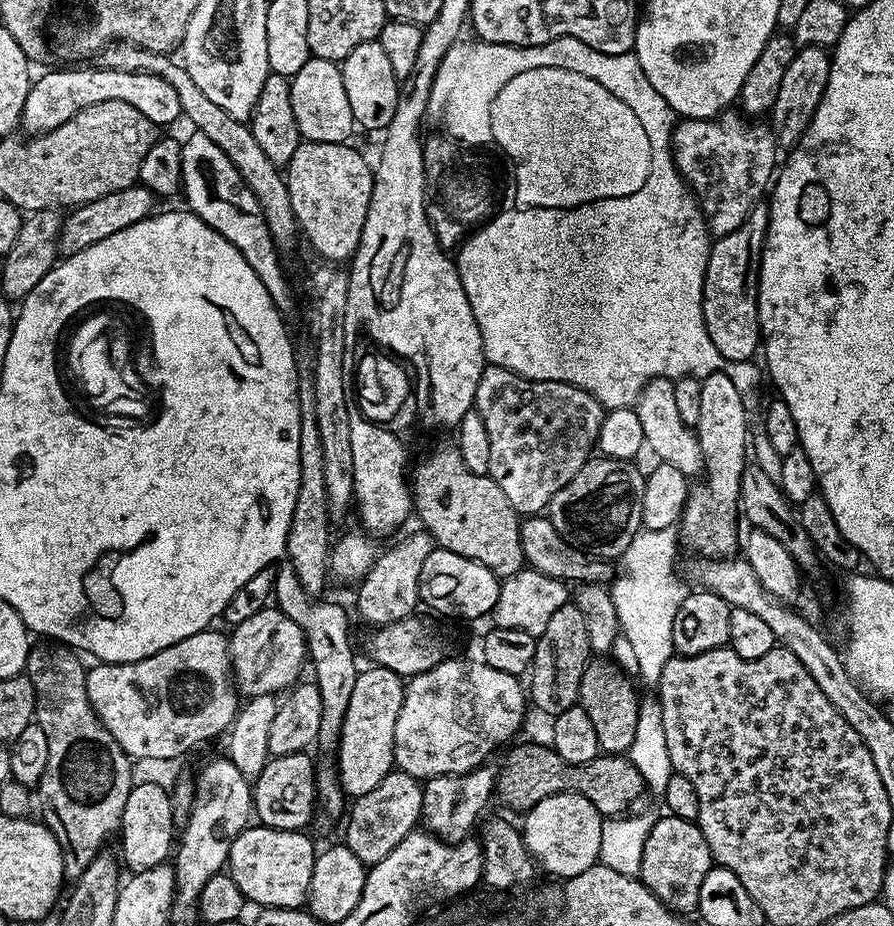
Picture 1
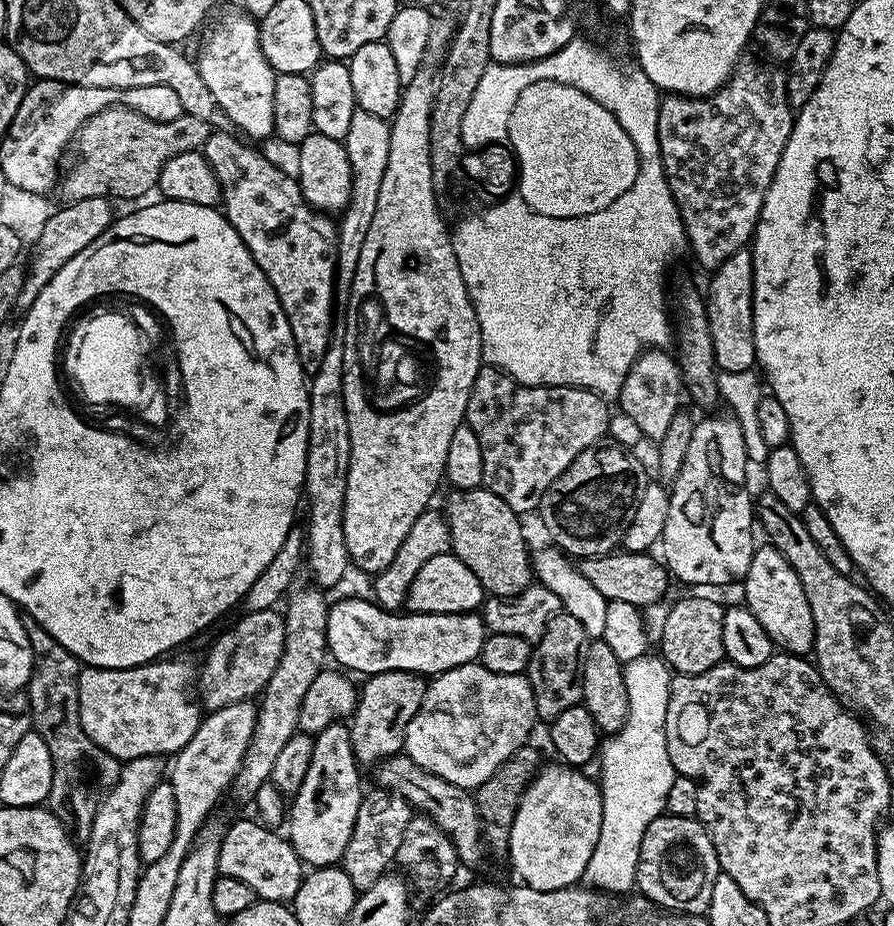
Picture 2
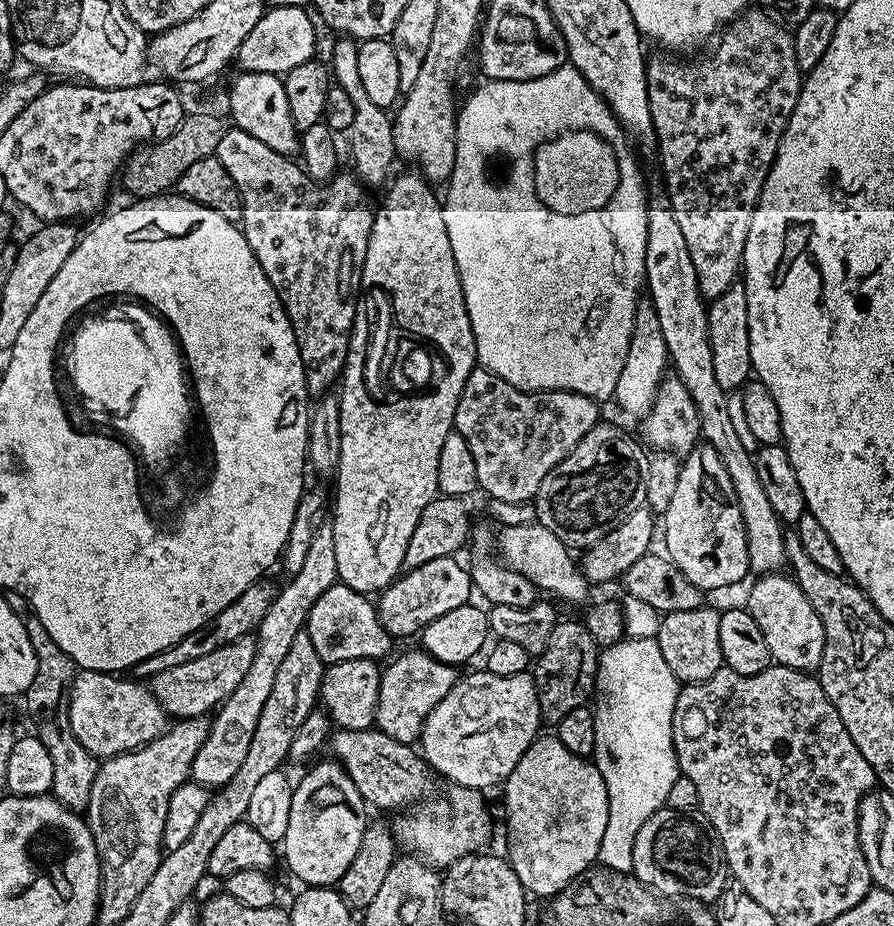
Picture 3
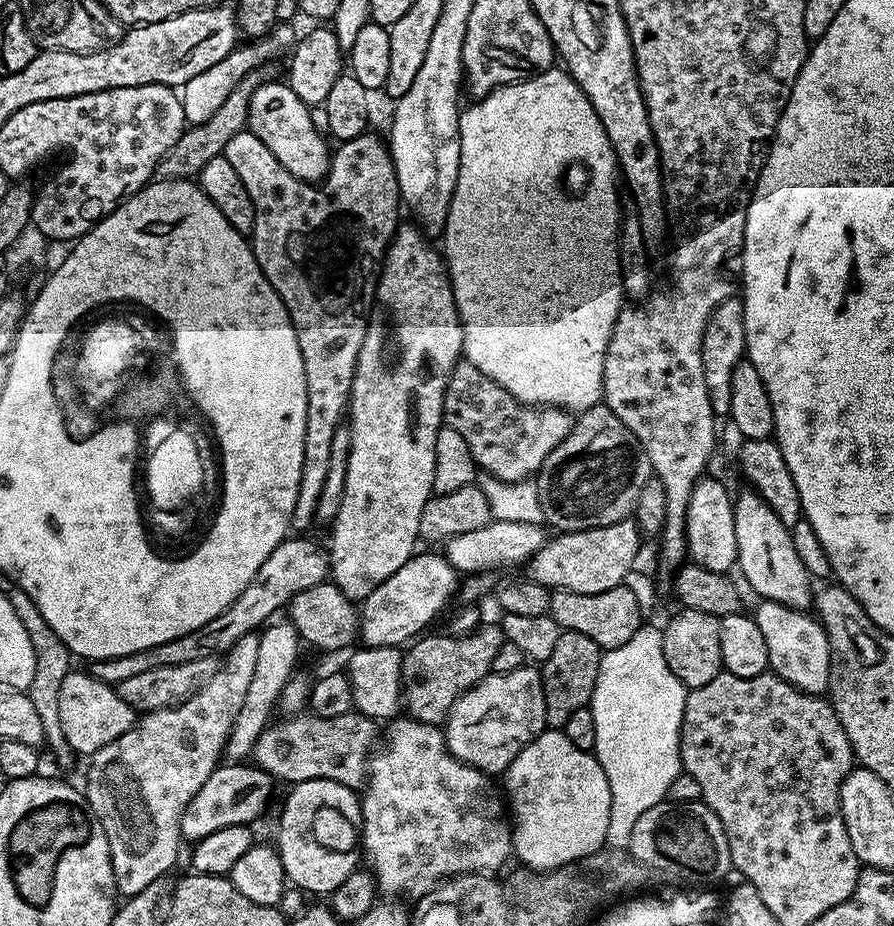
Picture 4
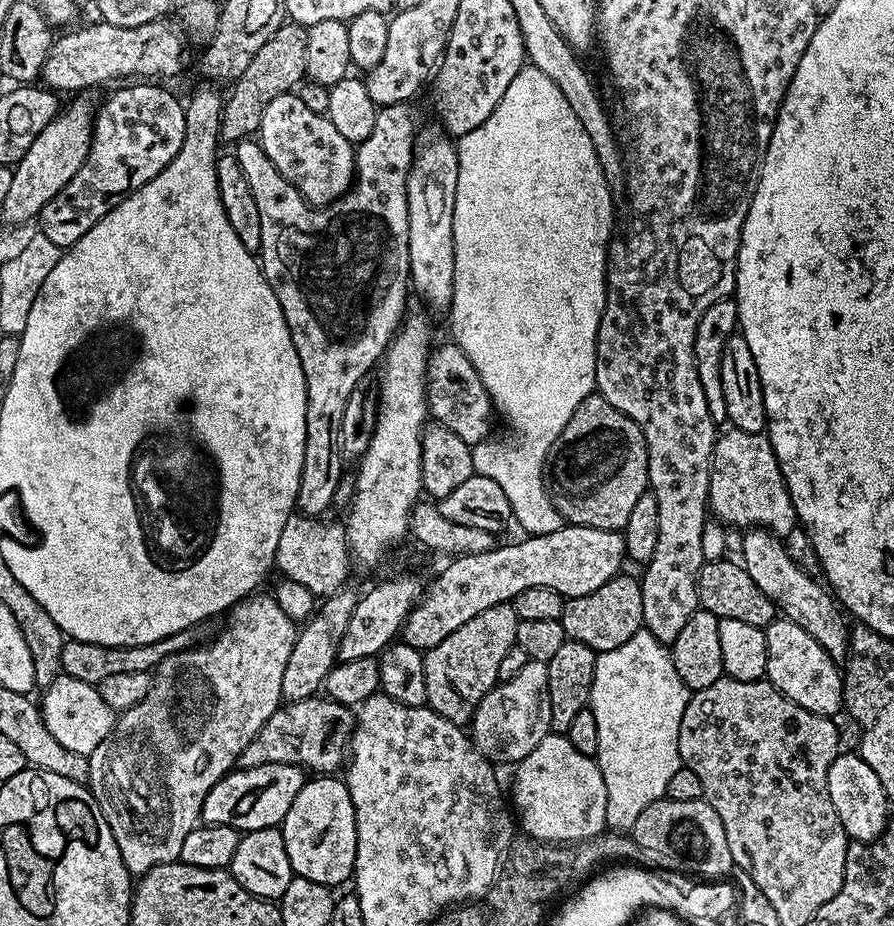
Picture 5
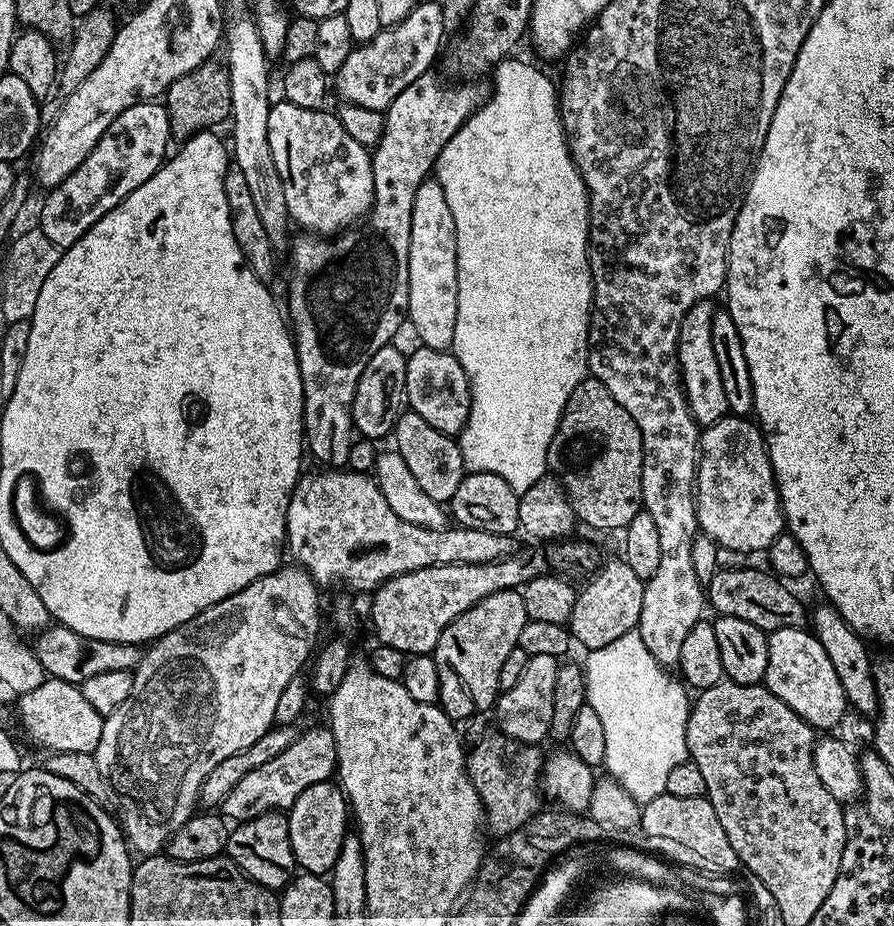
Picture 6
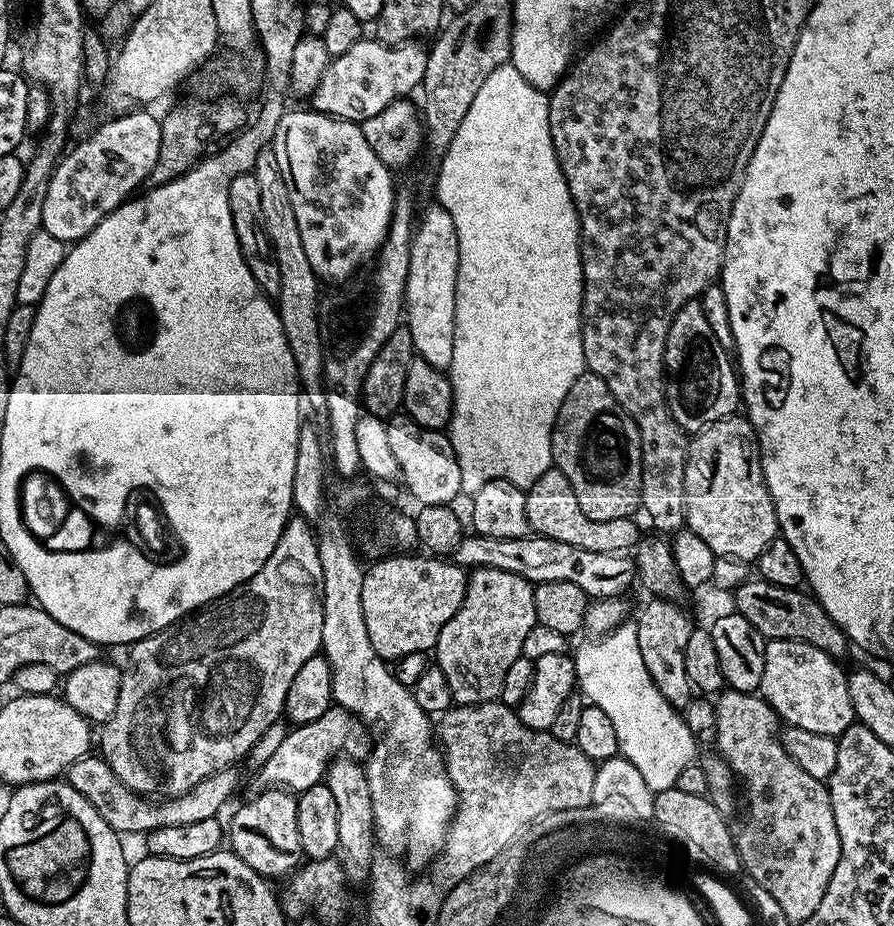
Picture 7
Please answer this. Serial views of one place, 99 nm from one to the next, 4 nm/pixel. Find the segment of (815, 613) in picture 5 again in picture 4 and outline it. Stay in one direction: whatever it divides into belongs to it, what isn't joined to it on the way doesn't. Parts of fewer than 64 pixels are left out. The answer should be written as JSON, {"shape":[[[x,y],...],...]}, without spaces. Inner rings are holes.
{"shape":[[[747,491],[735,497],[732,510],[736,559],[745,582],[757,592],[760,600],[773,600],[797,610],[811,609],[814,604],[814,579],[802,558],[798,558],[798,550],[794,550],[791,531],[759,492]]]}

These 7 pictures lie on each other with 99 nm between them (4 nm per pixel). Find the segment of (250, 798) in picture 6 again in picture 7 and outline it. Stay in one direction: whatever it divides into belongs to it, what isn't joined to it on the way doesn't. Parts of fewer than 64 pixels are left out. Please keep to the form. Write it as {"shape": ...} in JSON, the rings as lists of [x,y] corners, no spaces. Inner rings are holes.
{"shape":[[[333,706],[326,710],[326,714],[322,714],[322,718],[314,718],[314,722],[309,724],[297,724],[289,730],[286,738],[282,738],[282,743],[278,745],[278,750],[274,750],[273,756],[267,759],[266,764],[254,772],[254,778],[260,783],[261,789],[282,788],[293,794],[299,794],[310,786],[321,783],[329,764],[341,754],[357,762],[367,761],[373,743],[369,729],[354,713],[346,711],[345,708]]]}

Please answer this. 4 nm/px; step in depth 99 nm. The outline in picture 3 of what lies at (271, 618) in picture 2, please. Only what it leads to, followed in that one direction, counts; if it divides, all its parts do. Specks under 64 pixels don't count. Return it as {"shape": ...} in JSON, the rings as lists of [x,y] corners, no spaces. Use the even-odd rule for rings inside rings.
{"shape":[[[241,634],[228,644],[218,646],[218,650],[210,650],[210,654],[202,654],[202,658],[194,658],[194,662],[182,662],[182,666],[170,666],[150,677],[150,687],[154,698],[162,706],[169,717],[190,720],[207,717],[213,710],[219,709],[224,699],[234,690],[238,690],[238,682],[246,678],[250,664],[254,662],[257,637],[252,634]]]}

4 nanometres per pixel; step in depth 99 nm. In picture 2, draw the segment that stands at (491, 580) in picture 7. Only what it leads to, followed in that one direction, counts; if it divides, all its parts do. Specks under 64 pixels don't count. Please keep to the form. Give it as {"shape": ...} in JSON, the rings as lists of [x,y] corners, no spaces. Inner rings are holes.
{"shape":[[[388,672],[369,675],[363,682],[350,717],[352,749],[361,765],[375,766],[403,749],[404,731],[422,706],[426,680],[414,672]]]}

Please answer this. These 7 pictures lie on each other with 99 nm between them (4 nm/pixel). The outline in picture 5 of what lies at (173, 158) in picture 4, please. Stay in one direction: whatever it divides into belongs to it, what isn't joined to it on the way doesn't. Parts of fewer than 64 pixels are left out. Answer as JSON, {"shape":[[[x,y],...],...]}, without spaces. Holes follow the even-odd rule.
{"shape":[[[293,22],[281,23],[280,29],[272,35],[270,42],[258,50],[254,62],[246,66],[246,74],[231,85],[232,92],[222,104],[220,113],[219,139],[239,142],[255,137],[260,131],[262,114],[274,98],[292,92],[306,76],[306,34],[307,27]]]}

